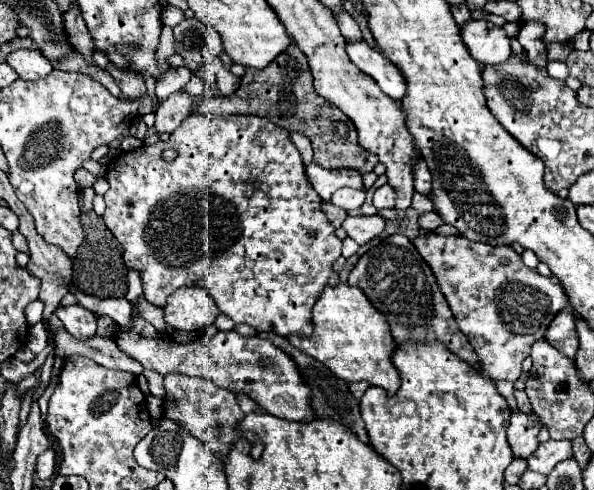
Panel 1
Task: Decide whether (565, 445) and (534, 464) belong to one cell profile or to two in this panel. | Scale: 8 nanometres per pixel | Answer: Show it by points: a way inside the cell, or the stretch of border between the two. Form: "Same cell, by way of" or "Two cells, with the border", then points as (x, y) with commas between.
Same cell, by way of (552, 459)

